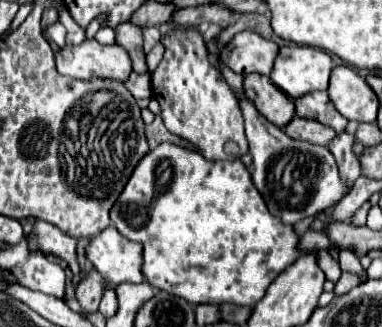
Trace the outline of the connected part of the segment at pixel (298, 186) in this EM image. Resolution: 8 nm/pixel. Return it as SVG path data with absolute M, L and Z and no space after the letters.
M249 100L241 102L241 110L249 154L253 158L251 178L273 216L279 216L283 224L291 226L301 218L319 214L345 196L347 188L341 182L337 164L325 146L313 146L303 140L289 138L281 128L263 118Z

